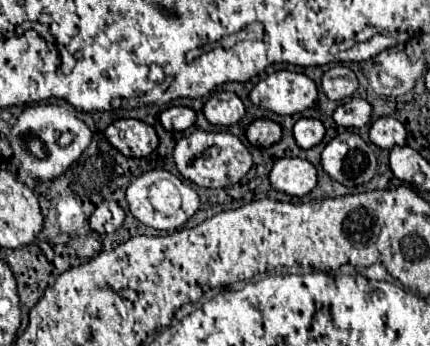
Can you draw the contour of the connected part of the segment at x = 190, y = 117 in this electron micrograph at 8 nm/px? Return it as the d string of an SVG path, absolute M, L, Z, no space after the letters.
M171 106L159 116L167 132L185 132L195 124L195 112L187 106Z

